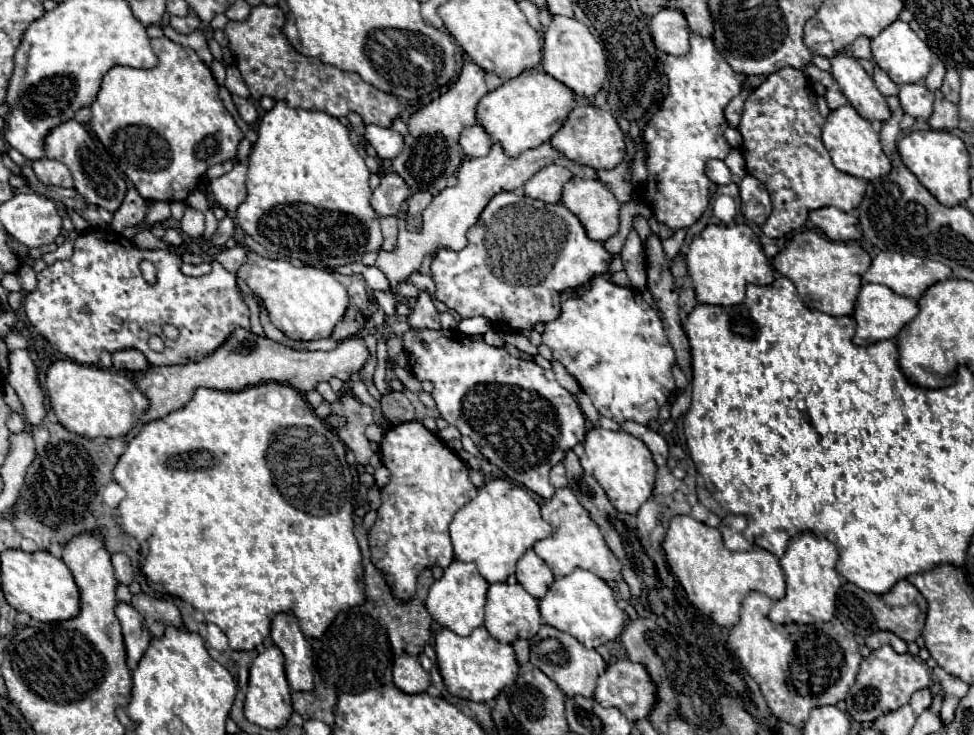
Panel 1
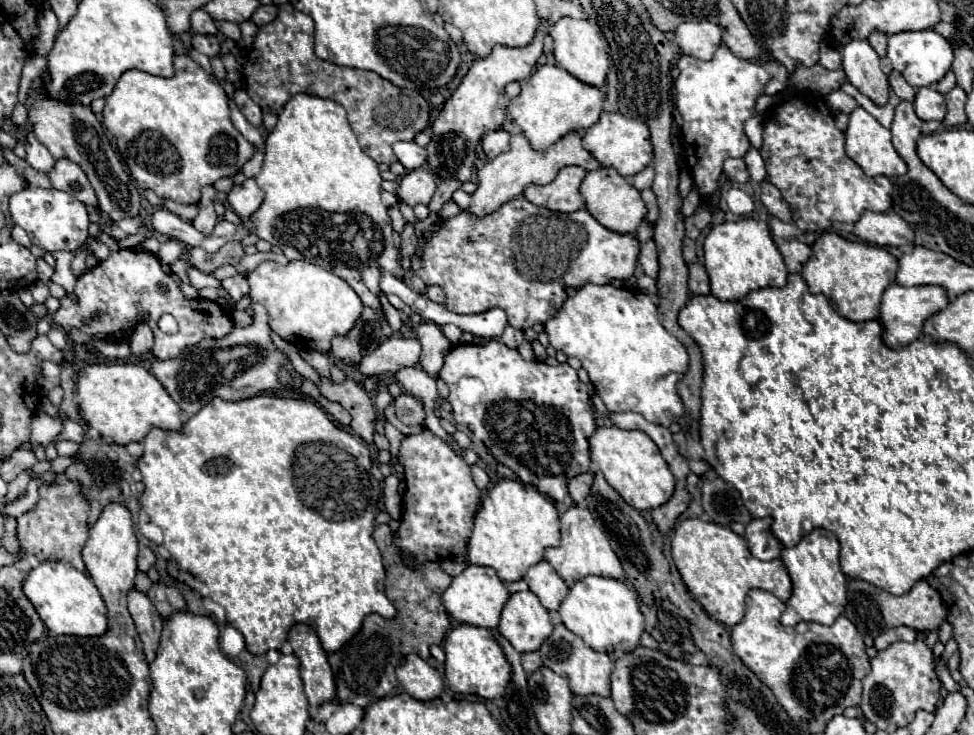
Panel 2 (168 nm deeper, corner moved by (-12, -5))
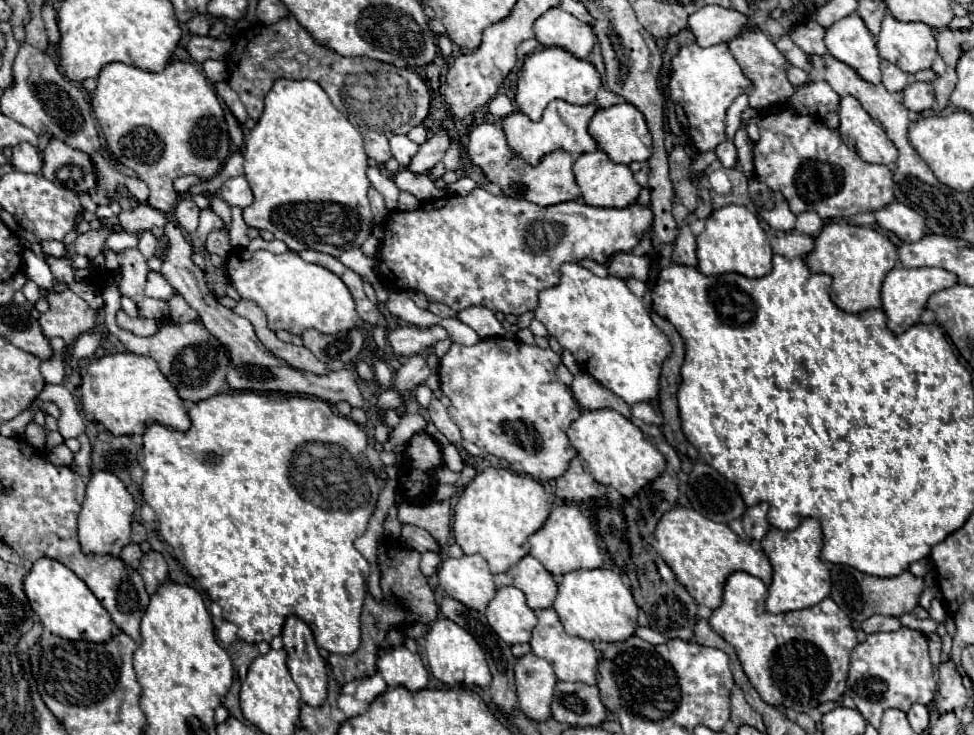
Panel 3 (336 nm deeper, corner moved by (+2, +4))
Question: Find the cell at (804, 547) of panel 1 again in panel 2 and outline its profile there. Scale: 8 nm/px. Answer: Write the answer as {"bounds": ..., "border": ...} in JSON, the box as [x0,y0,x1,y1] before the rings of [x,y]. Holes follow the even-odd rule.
{"bounds":[781,530,847,626],"border":[[[813,530],[797,546],[783,548],[781,560],[793,582],[793,594],[787,600],[787,610],[781,614],[783,626],[795,626],[803,620],[831,626],[843,614],[847,604],[847,578],[839,566],[839,550],[837,536],[827,530]]]}

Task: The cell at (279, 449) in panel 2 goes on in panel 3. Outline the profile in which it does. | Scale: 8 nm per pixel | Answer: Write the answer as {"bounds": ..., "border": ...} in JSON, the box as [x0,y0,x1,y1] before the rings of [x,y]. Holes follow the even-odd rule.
{"bounds":[141,391,381,655],"border":[[[247,391],[247,393],[221,393],[221,395],[209,397],[209,399],[205,399],[205,401],[199,401],[195,407],[189,409],[189,417],[191,417],[191,427],[189,427],[189,431],[183,431],[183,433],[181,433],[181,431],[175,431],[175,429],[165,427],[165,425],[153,423],[153,425],[147,427],[147,431],[145,431],[145,435],[143,435],[143,451],[145,451],[143,469],[145,469],[145,477],[143,477],[143,487],[141,487],[141,489],[143,489],[143,497],[145,497],[147,505],[149,505],[149,507],[157,513],[157,517],[159,517],[163,541],[167,541],[171,547],[175,547],[175,549],[181,551],[181,555],[183,555],[181,561],[185,561],[183,567],[189,571],[191,577],[195,577],[195,579],[199,581],[199,585],[209,593],[209,597],[221,605],[223,617],[225,617],[227,621],[231,621],[233,625],[239,627],[237,637],[241,637],[243,641],[247,641],[247,643],[267,641],[267,643],[269,643],[273,637],[277,637],[277,635],[281,633],[285,619],[287,619],[289,615],[295,615],[295,617],[303,619],[303,621],[311,627],[311,631],[313,631],[315,641],[317,641],[319,647],[327,649],[329,653],[339,653],[339,655],[349,655],[349,653],[353,653],[353,651],[359,647],[359,641],[361,641],[361,639],[359,639],[359,635],[361,635],[361,633],[359,633],[359,625],[361,625],[359,619],[361,619],[361,609],[363,609],[363,599],[365,599],[365,579],[369,577],[369,563],[367,563],[365,557],[355,549],[353,543],[355,543],[357,537],[361,537],[361,535],[365,533],[367,523],[369,523],[369,519],[371,519],[371,515],[373,515],[373,511],[375,511],[377,497],[379,497],[379,493],[381,493],[379,479],[375,477],[373,469],[371,469],[371,467],[365,469],[365,467],[359,465],[359,457],[361,457],[361,453],[365,451],[365,447],[367,447],[367,435],[365,435],[365,431],[363,431],[355,421],[351,421],[351,419],[347,419],[347,417],[343,417],[343,415],[333,413],[333,409],[331,409],[331,405],[329,405],[327,401],[311,399],[311,397],[301,397],[301,395],[259,395],[259,393],[253,393],[253,391]]]}

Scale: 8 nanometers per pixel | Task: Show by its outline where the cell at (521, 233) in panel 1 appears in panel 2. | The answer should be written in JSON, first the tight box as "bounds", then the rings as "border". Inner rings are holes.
{"bounds":[411,196,639,330],"border":[[[519,196],[511,202],[507,202],[505,206],[501,206],[497,212],[485,216],[485,218],[473,218],[471,214],[457,214],[455,218],[449,218],[449,220],[443,220],[439,232],[433,234],[433,238],[427,242],[425,246],[425,254],[421,260],[411,260],[411,266],[415,268],[415,272],[421,276],[421,280],[425,284],[439,284],[445,292],[445,306],[449,312],[455,312],[455,314],[481,314],[481,312],[487,312],[491,308],[501,308],[505,314],[507,314],[507,320],[513,328],[519,328],[519,330],[527,330],[527,328],[533,328],[537,322],[545,324],[547,320],[551,320],[563,306],[565,298],[567,298],[567,288],[581,288],[585,284],[609,284],[611,280],[625,280],[625,278],[631,278],[635,274],[635,268],[637,268],[637,256],[639,256],[639,242],[635,238],[635,234],[617,234],[617,232],[611,232],[607,228],[603,228],[585,208],[577,210],[577,212],[571,212],[571,214],[563,214],[563,212],[553,212],[549,208],[543,208],[543,206],[535,206],[531,204],[527,198]]]}

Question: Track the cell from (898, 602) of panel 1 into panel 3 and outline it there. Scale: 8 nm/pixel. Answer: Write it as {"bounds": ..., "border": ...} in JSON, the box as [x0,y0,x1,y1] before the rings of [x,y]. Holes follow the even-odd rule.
{"bounds":[831,565,923,621],"border":[[[833,565],[831,569],[831,599],[853,619],[853,621],[865,621],[871,615],[893,615],[893,617],[901,617],[903,613],[911,613],[917,603],[919,603],[919,595],[923,591],[923,579],[911,575],[909,571],[897,575],[897,577],[889,577],[889,579],[881,579],[881,577],[873,577],[873,575],[865,575],[853,567],[847,565]]]}

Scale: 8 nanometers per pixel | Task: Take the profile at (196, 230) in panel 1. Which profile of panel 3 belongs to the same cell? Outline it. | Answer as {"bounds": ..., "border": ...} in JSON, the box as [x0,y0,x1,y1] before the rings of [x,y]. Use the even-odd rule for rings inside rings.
{"bounds":[175,197,199,233],"border":[[[181,197],[175,205],[175,219],[179,221],[181,229],[187,231],[187,233],[193,233],[199,225],[199,207],[193,203],[191,197]]]}

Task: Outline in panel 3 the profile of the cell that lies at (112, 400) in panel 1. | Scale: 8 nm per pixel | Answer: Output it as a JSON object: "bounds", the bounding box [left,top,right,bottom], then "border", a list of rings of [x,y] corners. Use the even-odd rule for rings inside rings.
{"bounds":[79,353,191,435],"border":[[[113,353],[95,359],[87,365],[79,391],[83,411],[93,415],[93,419],[103,423],[113,435],[143,435],[149,423],[161,423],[177,431],[191,427],[185,401],[151,357]]]}

